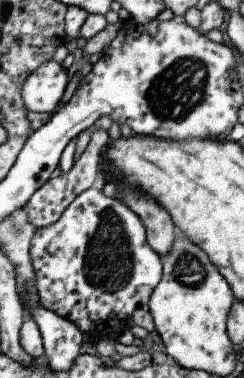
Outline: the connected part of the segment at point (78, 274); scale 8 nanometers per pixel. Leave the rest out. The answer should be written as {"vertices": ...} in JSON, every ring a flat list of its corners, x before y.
{"vertices":[[92,185,79,193,54,223,36,228,29,253,39,304,73,323,92,341,115,339,119,333,129,330,133,325,146,329,147,333,155,329,148,300,151,291,160,281,162,258,147,244,140,218,99,186]]}

